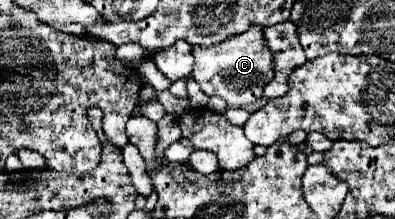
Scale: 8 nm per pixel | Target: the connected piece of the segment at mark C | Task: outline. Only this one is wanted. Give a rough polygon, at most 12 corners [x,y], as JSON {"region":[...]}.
{"region":[[262,27],[192,47],[192,79],[228,107],[262,97],[274,67]]}

